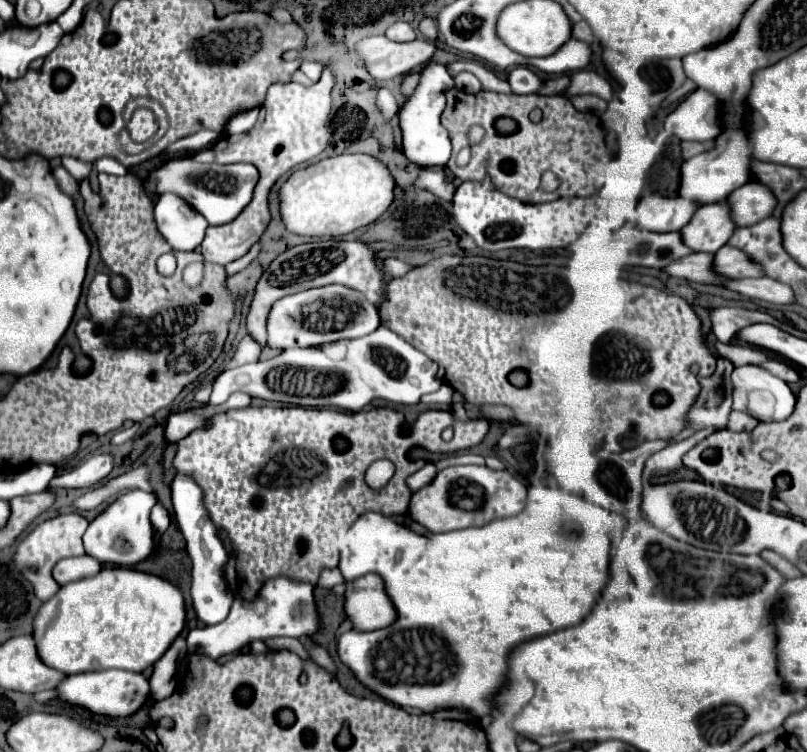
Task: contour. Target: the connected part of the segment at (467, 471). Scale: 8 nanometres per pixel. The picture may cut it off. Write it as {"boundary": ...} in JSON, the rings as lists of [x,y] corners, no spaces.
{"boundary":[[[461,465],[439,471],[429,485],[415,491],[407,513],[425,529],[433,533],[445,533],[465,527],[481,527],[493,519],[517,515],[525,507],[525,497],[527,487],[517,481],[507,469],[493,471],[479,465]]]}

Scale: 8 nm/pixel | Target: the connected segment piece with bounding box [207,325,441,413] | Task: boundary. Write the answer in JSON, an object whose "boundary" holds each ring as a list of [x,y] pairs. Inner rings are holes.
{"boundary":[[[379,325],[377,331],[359,339],[345,339],[307,349],[285,349],[273,359],[227,369],[217,377],[207,405],[217,407],[225,403],[231,393],[243,391],[249,397],[265,401],[303,407],[333,405],[337,409],[357,413],[363,409],[363,403],[371,403],[375,399],[385,399],[397,405],[415,405],[423,393],[433,393],[439,387],[441,379],[437,377],[437,363],[389,327]]]}

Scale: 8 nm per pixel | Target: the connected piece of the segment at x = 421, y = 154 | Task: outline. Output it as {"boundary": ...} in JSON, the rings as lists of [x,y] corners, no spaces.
{"boundary":[[[427,63],[421,69],[421,81],[415,93],[409,97],[409,101],[401,107],[401,129],[403,129],[403,151],[405,155],[421,165],[421,167],[433,167],[433,165],[445,165],[451,157],[451,141],[441,125],[441,113],[445,109],[445,91],[453,87],[453,79],[447,73],[445,65],[441,63]]]}

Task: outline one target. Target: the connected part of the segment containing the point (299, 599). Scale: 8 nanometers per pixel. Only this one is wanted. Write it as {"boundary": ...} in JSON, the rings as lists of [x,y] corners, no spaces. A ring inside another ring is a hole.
{"boundary":[[[275,577],[265,583],[265,611],[253,611],[251,603],[241,601],[241,597],[235,597],[231,605],[231,613],[225,621],[213,627],[205,629],[193,629],[187,633],[187,653],[205,655],[211,659],[219,659],[223,655],[229,655],[257,639],[265,641],[271,637],[299,637],[312,636],[319,630],[319,613],[314,599],[314,586],[299,583],[291,577]]]}

